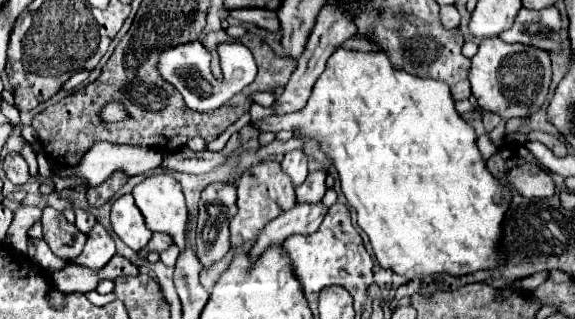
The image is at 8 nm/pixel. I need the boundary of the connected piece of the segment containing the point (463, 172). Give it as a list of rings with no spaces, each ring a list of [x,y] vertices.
[[[336,48],[334,54],[328,58],[326,62],[326,70],[322,72],[322,76],[316,80],[312,94],[306,102],[306,106],[298,112],[290,112],[284,116],[268,116],[260,122],[256,122],[256,126],[262,132],[280,132],[280,130],[292,130],[296,136],[300,138],[310,138],[314,142],[318,142],[320,150],[330,158],[330,162],[334,164],[334,168],[338,170],[340,176],[340,186],[342,186],[342,194],[346,196],[348,204],[356,210],[358,214],[358,226],[368,234],[372,250],[378,258],[378,262],[384,268],[392,268],[398,274],[404,274],[408,280],[416,278],[416,276],[430,276],[430,274],[438,274],[438,272],[446,272],[446,274],[470,274],[482,268],[492,268],[500,262],[500,256],[496,252],[500,234],[502,234],[502,218],[504,212],[508,210],[510,204],[510,190],[500,186],[494,176],[488,172],[486,162],[480,156],[480,150],[476,148],[476,134],[474,128],[462,120],[462,116],[456,112],[454,108],[454,100],[450,96],[450,90],[444,82],[438,80],[430,80],[430,78],[414,78],[408,72],[396,70],[388,56],[382,50],[372,50],[372,52],[362,52],[362,50],[346,50],[346,48]]]

